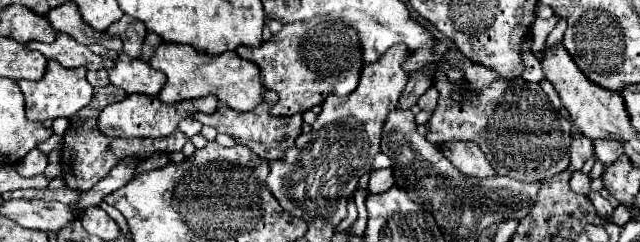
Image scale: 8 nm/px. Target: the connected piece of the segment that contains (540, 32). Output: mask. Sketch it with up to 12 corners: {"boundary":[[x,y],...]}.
{"boundary":[[559,17],[536,18],[532,25],[533,54],[540,61],[548,35]]}

